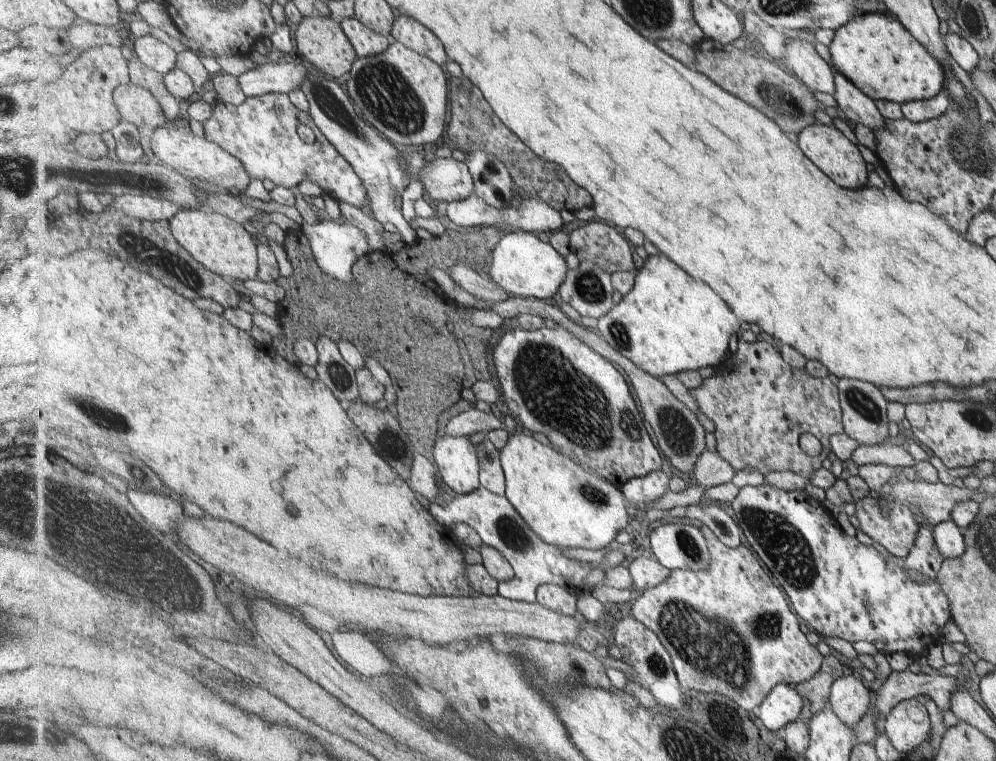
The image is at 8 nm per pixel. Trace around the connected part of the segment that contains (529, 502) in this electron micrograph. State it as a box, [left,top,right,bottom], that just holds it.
[501,428,636,550]

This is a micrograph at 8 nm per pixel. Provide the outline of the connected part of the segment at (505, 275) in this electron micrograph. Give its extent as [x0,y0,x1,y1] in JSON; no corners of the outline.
[489,231,569,302]

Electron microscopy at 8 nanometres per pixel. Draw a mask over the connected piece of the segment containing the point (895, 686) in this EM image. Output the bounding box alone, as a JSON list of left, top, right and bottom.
[873,669,962,720]

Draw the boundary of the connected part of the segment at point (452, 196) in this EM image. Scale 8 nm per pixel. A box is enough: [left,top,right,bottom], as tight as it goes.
[420,158,474,204]

